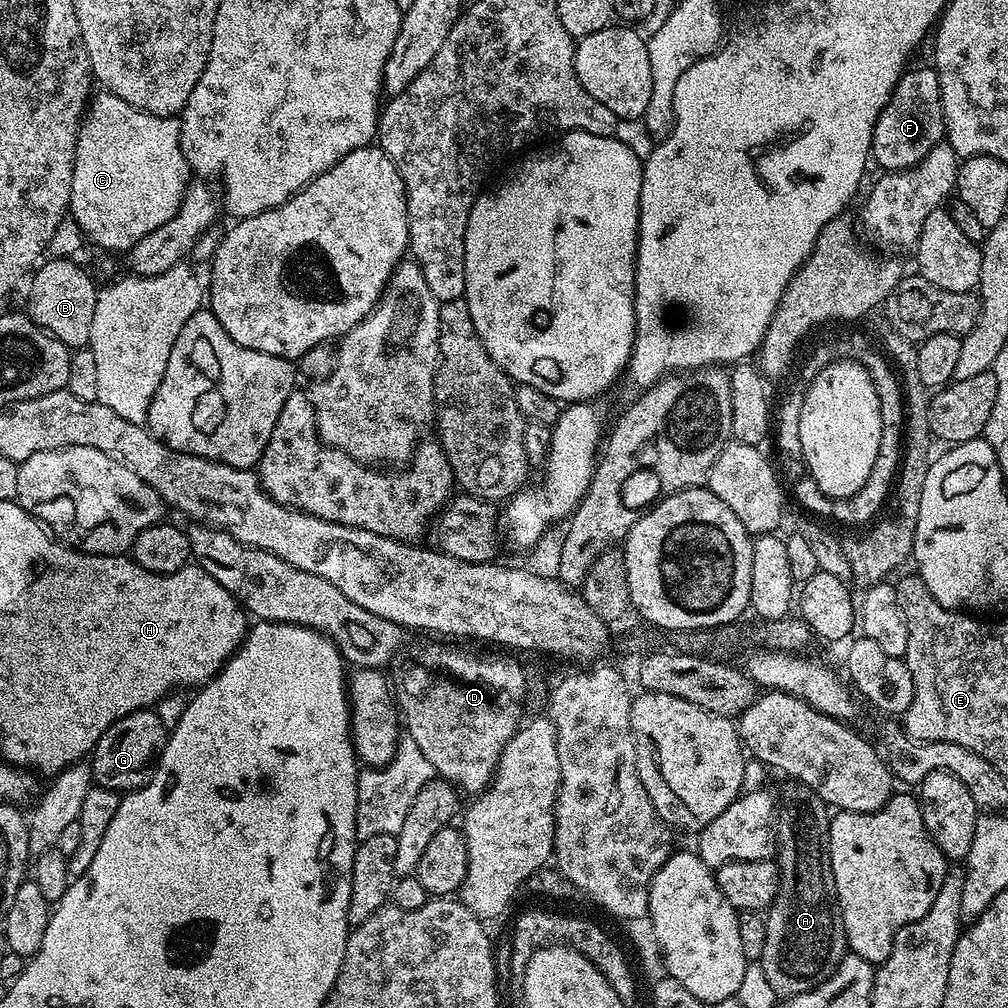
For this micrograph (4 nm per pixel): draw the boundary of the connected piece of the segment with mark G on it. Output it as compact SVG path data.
M143 708L118 718L102 734L90 753L92 779L101 788L109 788L121 794L127 794L148 784L156 772L156 761L168 741L169 730L162 726L162 721L152 708Z

